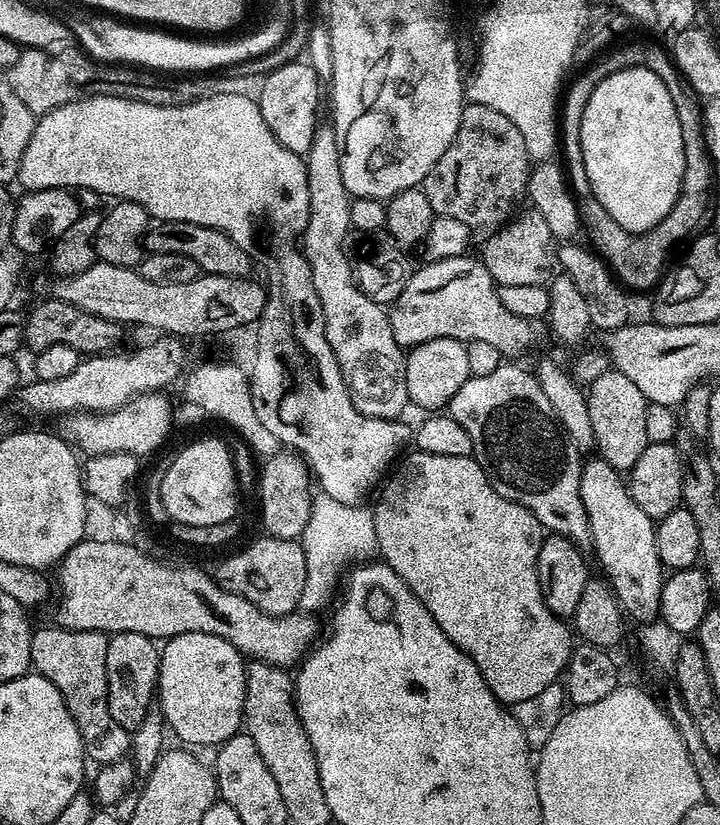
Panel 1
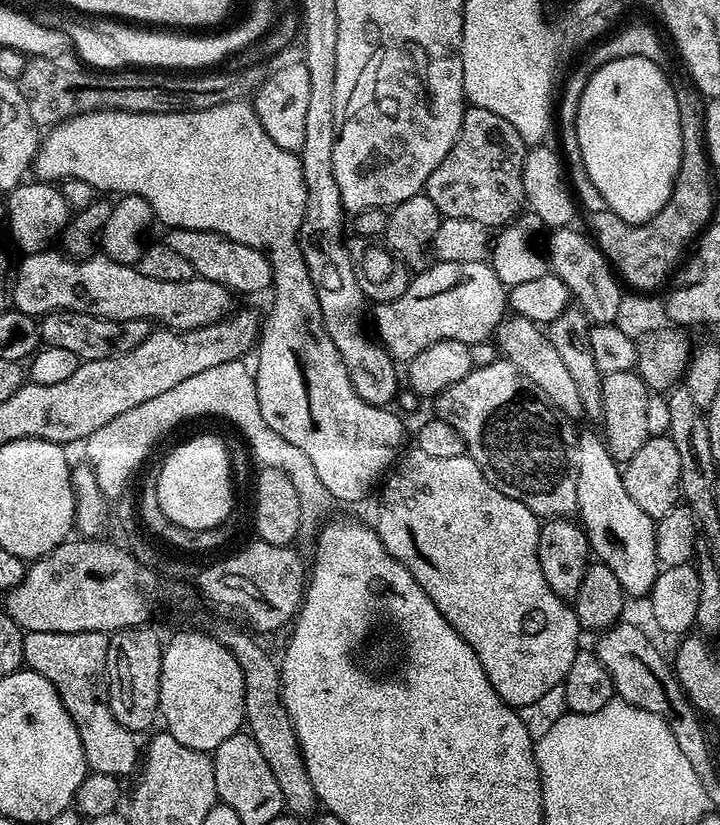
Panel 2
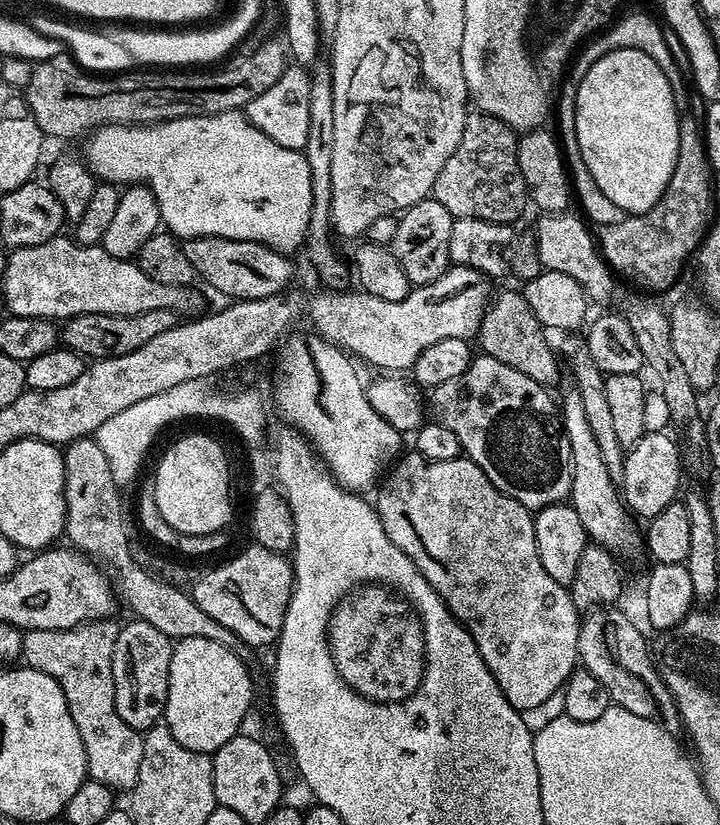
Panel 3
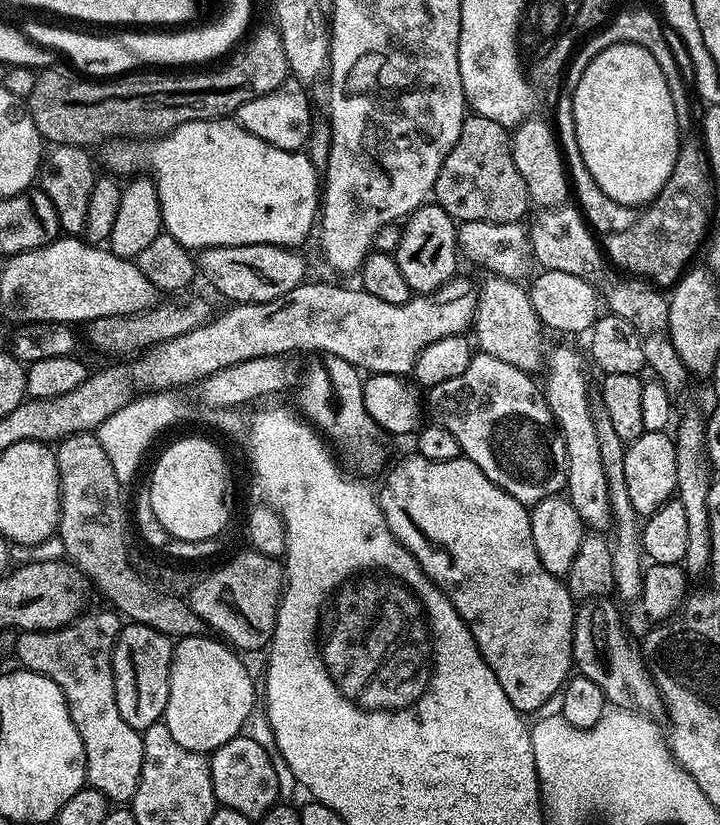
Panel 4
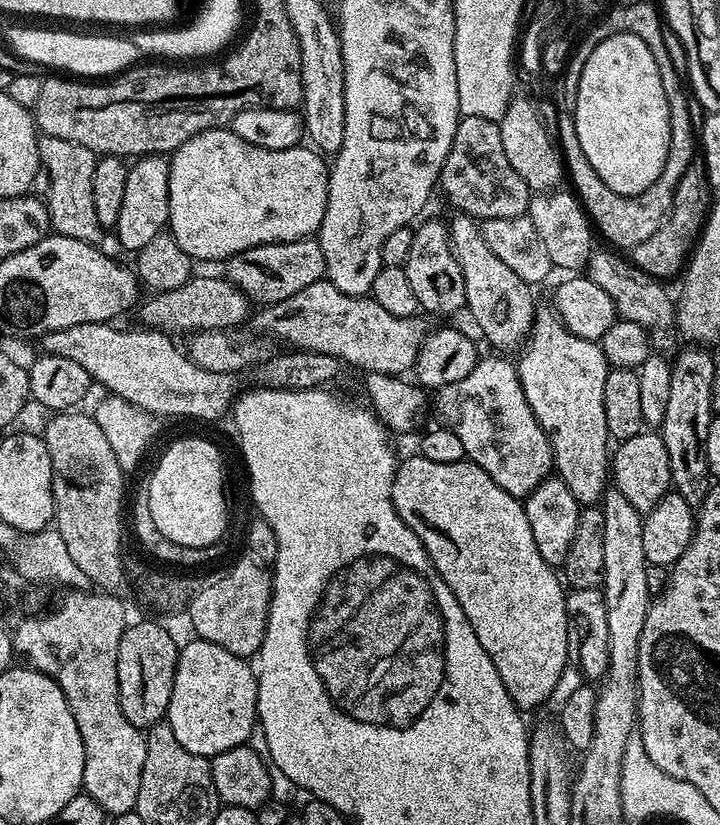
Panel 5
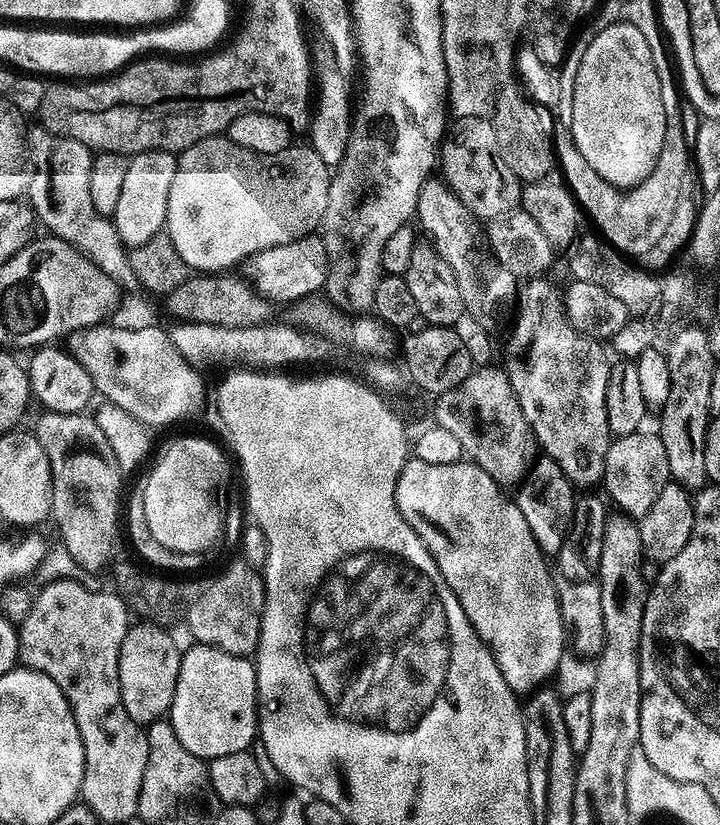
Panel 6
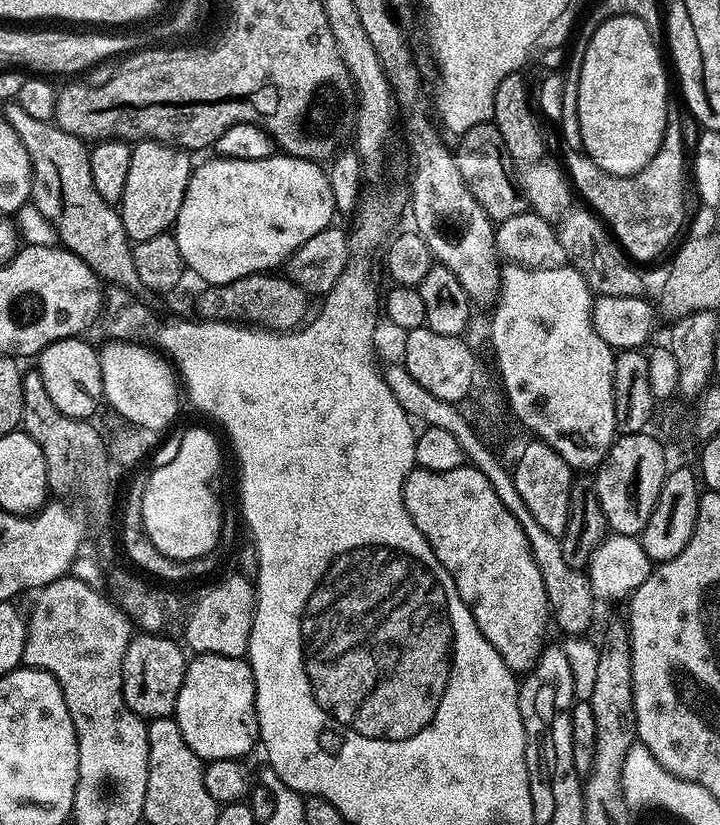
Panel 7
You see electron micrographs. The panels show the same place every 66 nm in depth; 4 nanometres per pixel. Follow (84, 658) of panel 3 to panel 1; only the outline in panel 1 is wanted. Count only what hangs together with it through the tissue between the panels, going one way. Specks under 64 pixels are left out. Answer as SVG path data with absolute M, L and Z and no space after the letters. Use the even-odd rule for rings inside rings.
M59 626L38 627L30 638L31 667L35 675L46 678L62 694L74 726L82 738L84 755L93 765L109 764L123 760L129 755L132 738L129 729L114 722L108 701L108 679L106 678L106 650L109 637L94 630L70 630Z

